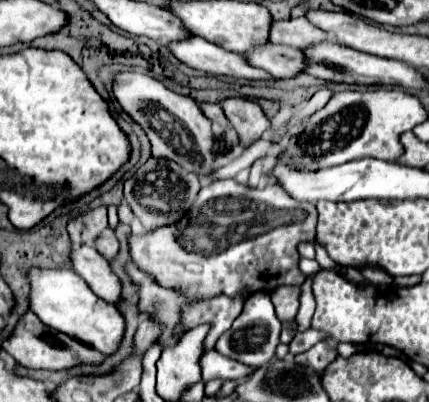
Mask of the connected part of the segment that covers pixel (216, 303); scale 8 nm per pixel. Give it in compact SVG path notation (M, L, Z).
M130 262L126 266L130 278L134 280L136 288L138 288L138 296L140 296L140 312L142 314L150 314L154 318L160 318L160 322L164 322L166 330L164 334L160 336L162 344L164 346L170 346L172 342L176 342L178 338L172 338L172 328L178 324L178 322L184 322L184 328L190 330L192 326L200 326L200 324L210 324L212 330L206 338L206 350L212 350L214 344L216 344L216 338L220 338L220 334L224 334L224 330L228 330L232 326L232 322L236 320L236 316L242 312L242 306L244 306L244 298L228 298L228 296L216 296L216 298L210 298L210 300L200 300L200 302L186 302L182 298L182 294L178 290L168 290L168 288L162 288L154 282L152 276L144 274L134 262Z

